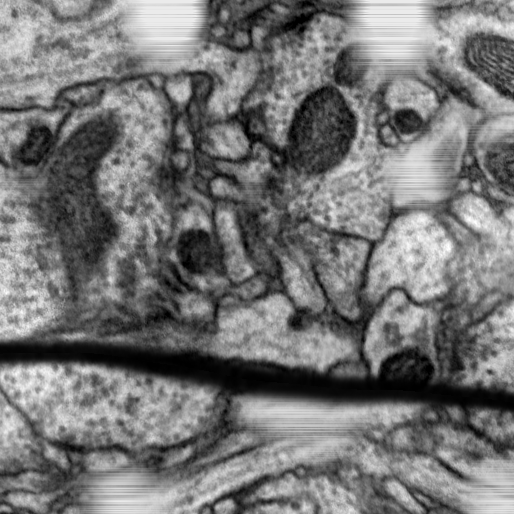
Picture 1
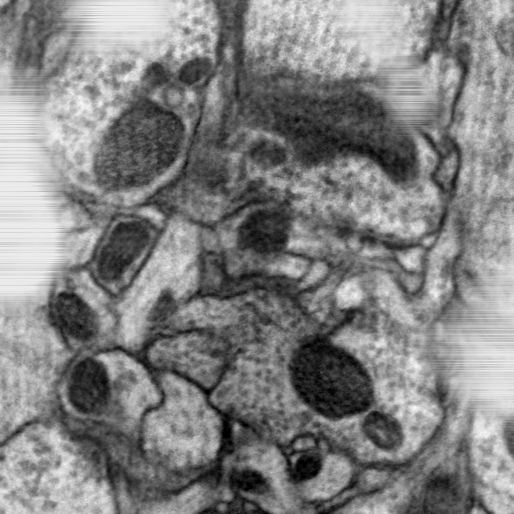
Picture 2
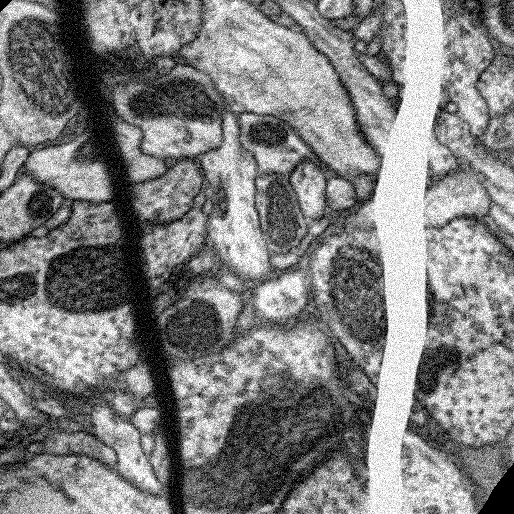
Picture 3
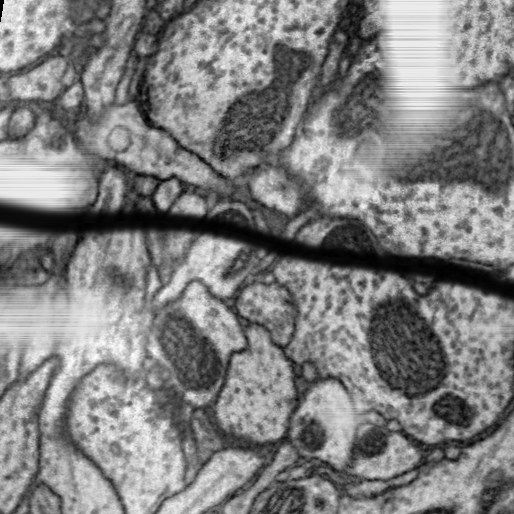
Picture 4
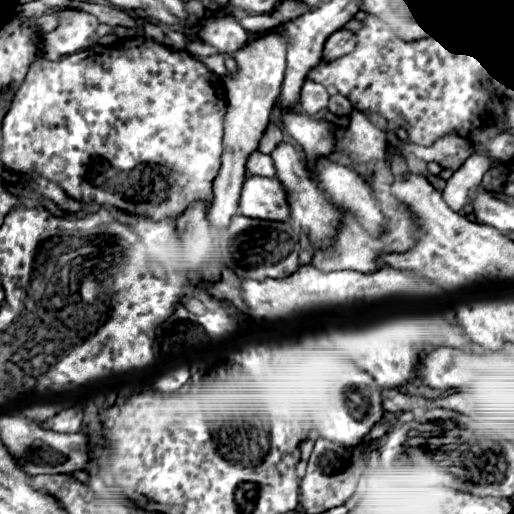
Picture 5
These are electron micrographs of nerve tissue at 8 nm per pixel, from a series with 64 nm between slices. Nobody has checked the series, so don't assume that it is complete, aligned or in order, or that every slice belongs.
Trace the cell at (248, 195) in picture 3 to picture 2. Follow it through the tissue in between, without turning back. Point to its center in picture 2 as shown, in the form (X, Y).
(173, 275)

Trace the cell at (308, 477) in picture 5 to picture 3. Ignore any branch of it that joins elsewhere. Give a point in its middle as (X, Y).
(21, 207)

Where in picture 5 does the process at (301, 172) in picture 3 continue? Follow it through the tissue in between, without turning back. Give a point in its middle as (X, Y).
(261, 198)

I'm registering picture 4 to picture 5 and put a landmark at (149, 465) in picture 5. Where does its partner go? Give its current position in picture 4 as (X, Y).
(497, 312)

